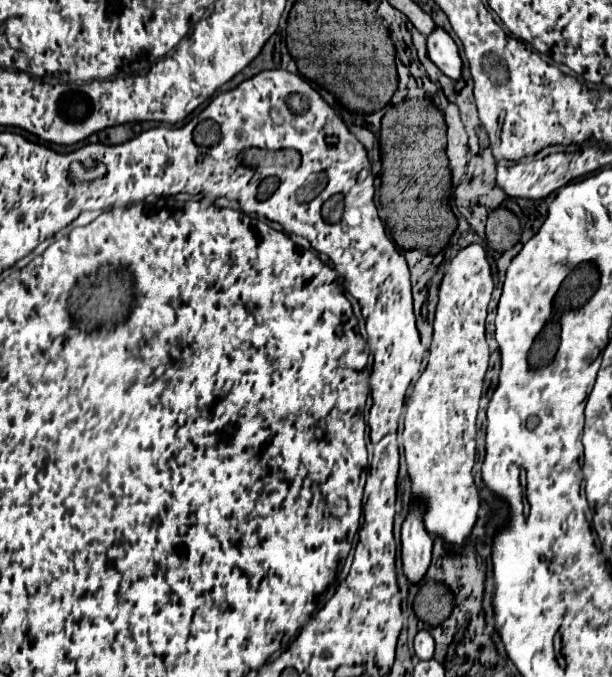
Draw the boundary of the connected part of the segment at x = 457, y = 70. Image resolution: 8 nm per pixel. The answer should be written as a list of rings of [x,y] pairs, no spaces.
[[[435,26],[431,36],[427,36],[427,50],[429,58],[445,76],[449,76],[451,80],[457,80],[461,76],[461,58],[457,44],[443,28]]]

